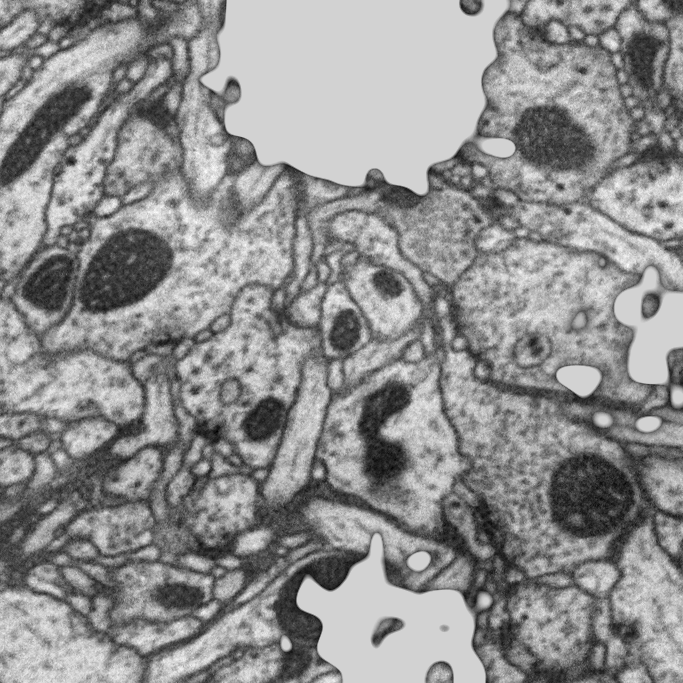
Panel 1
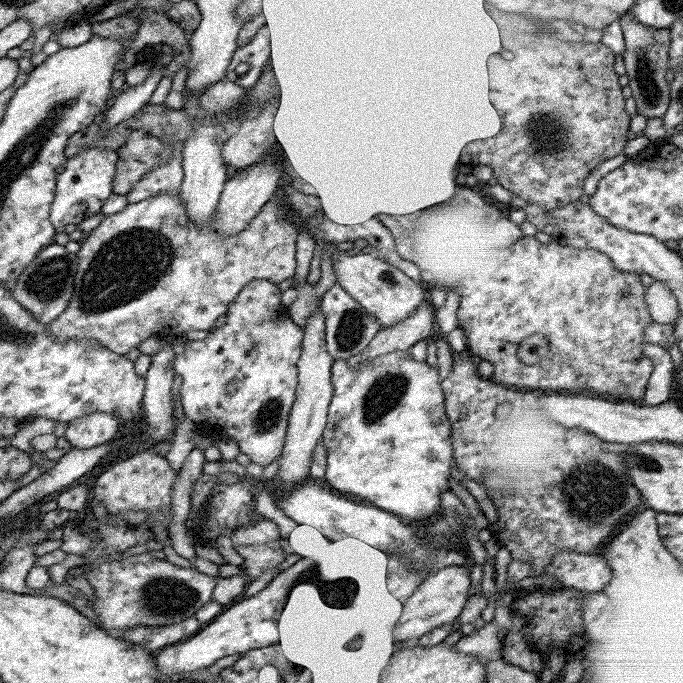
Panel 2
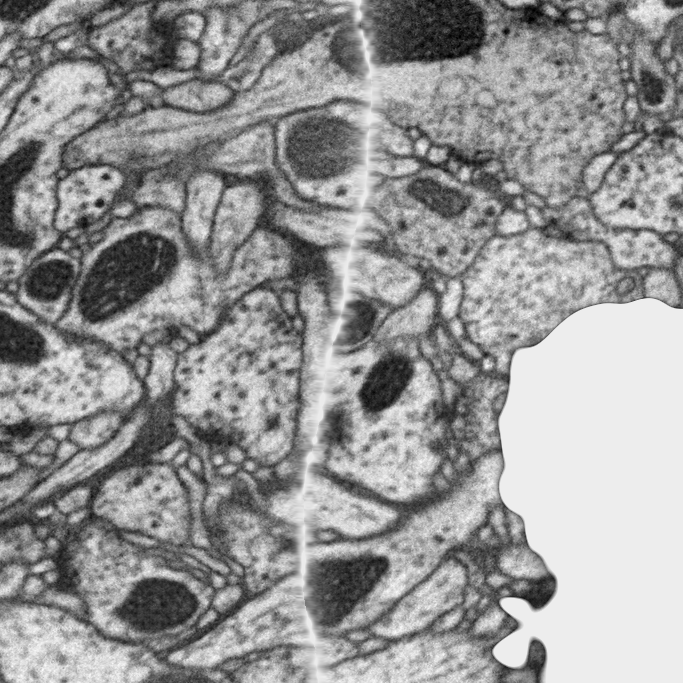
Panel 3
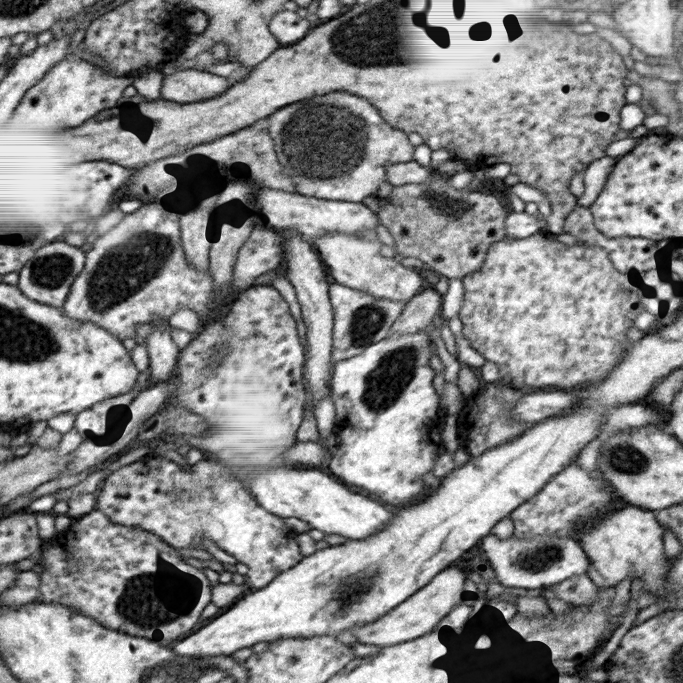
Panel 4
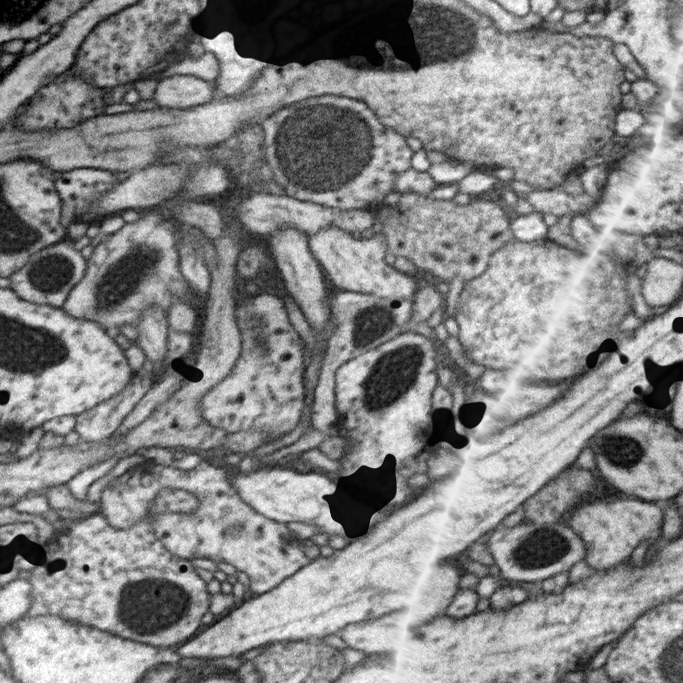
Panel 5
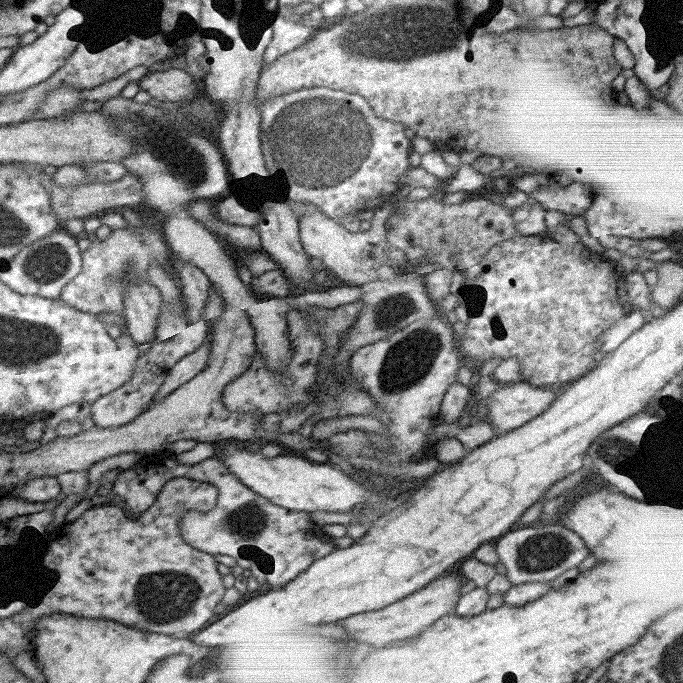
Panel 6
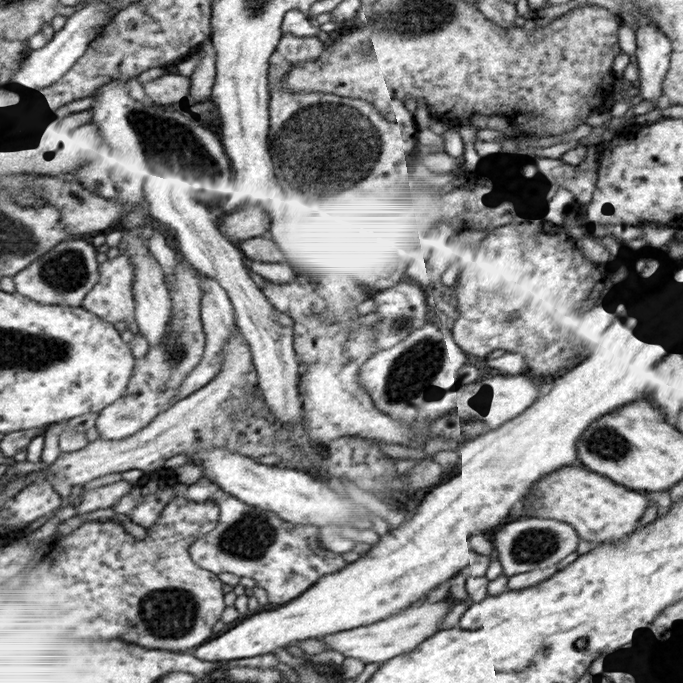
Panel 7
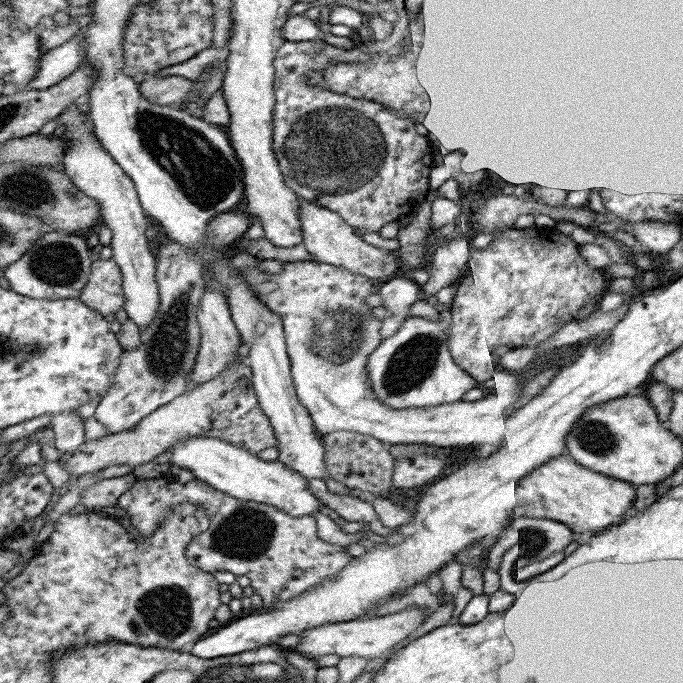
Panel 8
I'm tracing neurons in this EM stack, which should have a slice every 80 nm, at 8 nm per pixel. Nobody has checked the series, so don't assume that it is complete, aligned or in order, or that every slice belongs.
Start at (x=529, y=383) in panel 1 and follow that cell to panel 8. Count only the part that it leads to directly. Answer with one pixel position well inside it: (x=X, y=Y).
(x=528, y=283)

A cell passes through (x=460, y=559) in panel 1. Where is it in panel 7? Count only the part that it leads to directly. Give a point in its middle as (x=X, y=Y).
(x=381, y=642)

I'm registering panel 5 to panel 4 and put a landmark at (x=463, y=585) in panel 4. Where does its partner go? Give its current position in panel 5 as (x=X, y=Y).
(x=466, y=578)

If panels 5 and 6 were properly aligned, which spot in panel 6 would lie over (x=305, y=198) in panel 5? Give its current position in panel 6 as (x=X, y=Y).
(x=299, y=193)

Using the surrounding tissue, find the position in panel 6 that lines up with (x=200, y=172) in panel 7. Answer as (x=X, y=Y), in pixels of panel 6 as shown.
(x=196, y=162)

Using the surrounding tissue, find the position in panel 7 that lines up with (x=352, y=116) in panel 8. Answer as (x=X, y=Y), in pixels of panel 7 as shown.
(x=347, y=113)

